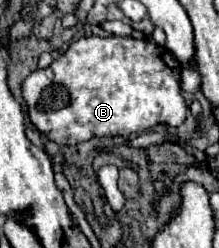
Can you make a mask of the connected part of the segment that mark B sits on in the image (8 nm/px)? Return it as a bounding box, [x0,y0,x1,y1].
[22,37,186,145]

